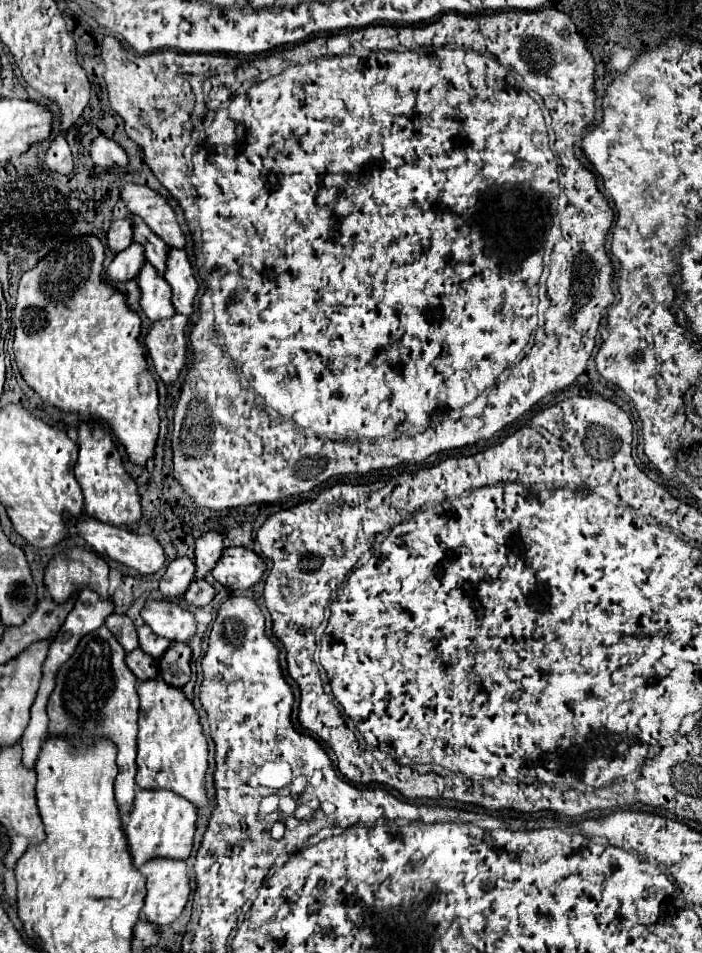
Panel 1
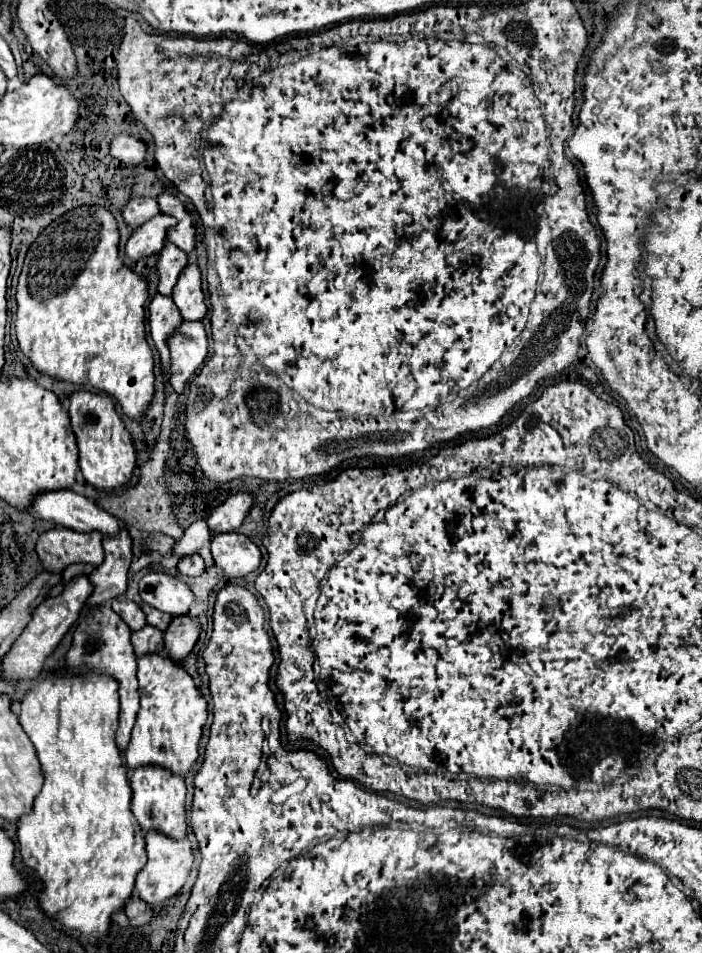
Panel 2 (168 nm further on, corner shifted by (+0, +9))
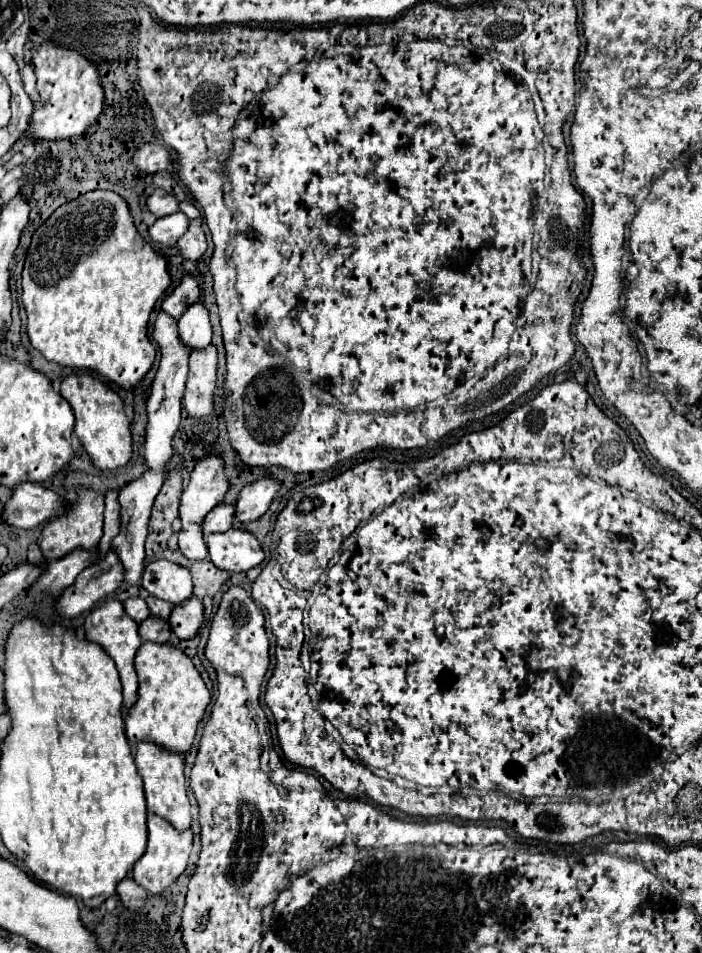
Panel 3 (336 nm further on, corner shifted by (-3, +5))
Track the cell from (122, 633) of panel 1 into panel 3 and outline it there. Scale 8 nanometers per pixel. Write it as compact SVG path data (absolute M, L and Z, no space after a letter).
M130 597L124 601L124 609L128 613L130 619L134 619L136 623L142 623L150 613L148 613L148 607L146 607L146 601L142 597Z

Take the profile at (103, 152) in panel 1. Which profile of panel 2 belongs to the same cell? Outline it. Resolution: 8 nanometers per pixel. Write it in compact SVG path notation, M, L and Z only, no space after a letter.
M119 135L111 143L111 155L125 165L141 165L147 155L147 145L131 135Z

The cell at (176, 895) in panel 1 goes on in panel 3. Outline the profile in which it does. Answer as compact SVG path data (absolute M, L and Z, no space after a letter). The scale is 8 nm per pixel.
M148 815L148 847L144 857L132 867L132 877L138 885L142 885L148 891L148 895L160 895L170 885L174 885L176 879L186 871L190 853L192 853L190 829L186 829L184 833L176 833L176 829L170 829L170 825L162 817Z

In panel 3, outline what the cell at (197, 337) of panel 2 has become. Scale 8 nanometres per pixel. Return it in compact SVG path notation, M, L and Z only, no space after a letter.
M216 347L194 349L190 355L190 371L182 397L184 409L192 417L206 419L212 411L212 395L216 389Z

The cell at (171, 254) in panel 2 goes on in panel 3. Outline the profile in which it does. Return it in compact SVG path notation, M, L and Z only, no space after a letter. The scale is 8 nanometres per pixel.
M186 271L182 281L178 283L178 287L166 295L166 299L162 301L162 309L166 313L170 313L174 319L180 319L180 315L184 313L184 309L188 309L188 305L192 305L194 301L200 299L200 289L196 279Z

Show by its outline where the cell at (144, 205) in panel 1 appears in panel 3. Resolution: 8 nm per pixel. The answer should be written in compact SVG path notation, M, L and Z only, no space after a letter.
M180 203L180 211L188 215L190 227L188 227L186 235L180 237L178 249L180 249L182 257L196 261L206 251L206 235L202 231L202 217L200 217L200 211L192 203Z

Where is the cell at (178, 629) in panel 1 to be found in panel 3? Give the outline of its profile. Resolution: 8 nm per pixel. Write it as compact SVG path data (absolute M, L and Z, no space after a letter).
M160 559L146 565L142 575L142 587L170 605L180 605L192 597L192 575L188 569Z

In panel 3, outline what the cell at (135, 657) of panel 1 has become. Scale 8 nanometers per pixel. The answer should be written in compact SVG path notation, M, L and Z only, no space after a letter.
M148 617L146 621L140 623L138 633L140 633L142 641L152 641L152 643L164 645L164 643L168 643L168 637L170 637L170 625L166 621L160 621L158 617Z

